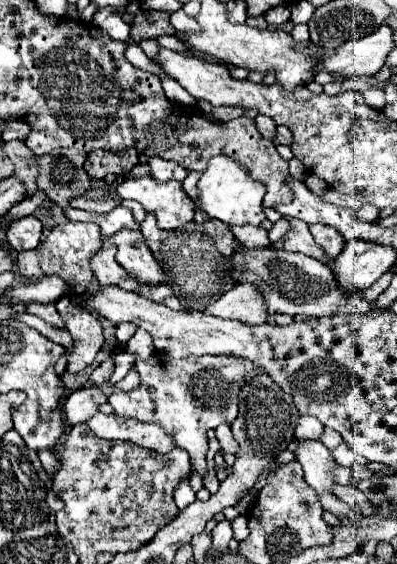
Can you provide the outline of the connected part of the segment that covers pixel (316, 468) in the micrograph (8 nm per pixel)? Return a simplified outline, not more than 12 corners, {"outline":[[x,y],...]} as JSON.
{"outline":[[299,441],[307,485],[333,493],[335,459],[321,441]]}

